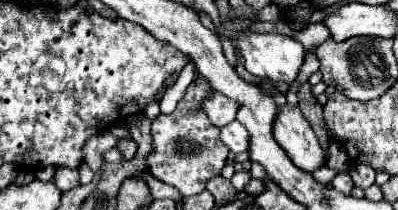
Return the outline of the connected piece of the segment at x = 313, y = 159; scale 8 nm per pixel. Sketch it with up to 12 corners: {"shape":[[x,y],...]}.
{"shape":[[298,107],[278,109],[274,137],[302,171],[326,153]]}

